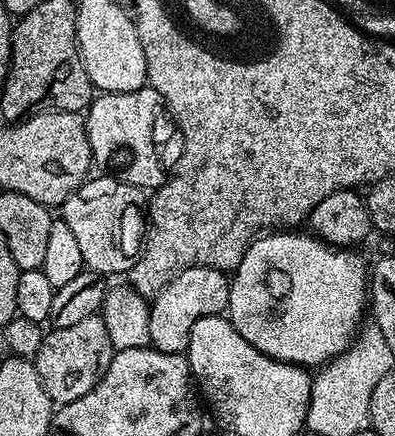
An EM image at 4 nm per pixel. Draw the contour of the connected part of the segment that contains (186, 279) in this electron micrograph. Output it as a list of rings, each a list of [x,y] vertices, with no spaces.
[[[189,267],[175,277],[164,290],[153,296],[148,317],[149,346],[164,353],[185,352],[192,325],[200,317],[221,315],[230,306],[230,279],[227,272],[214,267]]]

